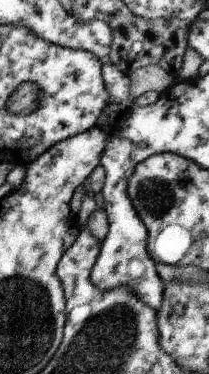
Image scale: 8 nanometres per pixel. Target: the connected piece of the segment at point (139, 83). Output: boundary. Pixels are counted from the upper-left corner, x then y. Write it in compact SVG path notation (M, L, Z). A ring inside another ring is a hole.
M150 64L134 70L130 75L130 89L133 99L144 96L149 91L164 93L174 85L174 76L169 74L162 66Z

